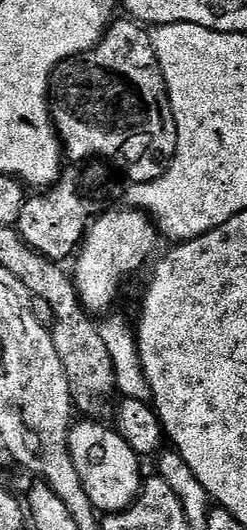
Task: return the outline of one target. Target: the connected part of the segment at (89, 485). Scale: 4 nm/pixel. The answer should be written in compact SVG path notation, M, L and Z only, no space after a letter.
M82 418L71 427L72 462L76 462L76 474L80 474L80 482L84 482L84 494L88 494L92 506L100 514L125 512L142 490L143 461L132 450L132 446L124 442L120 433L113 427L104 428L100 424L97 419Z

